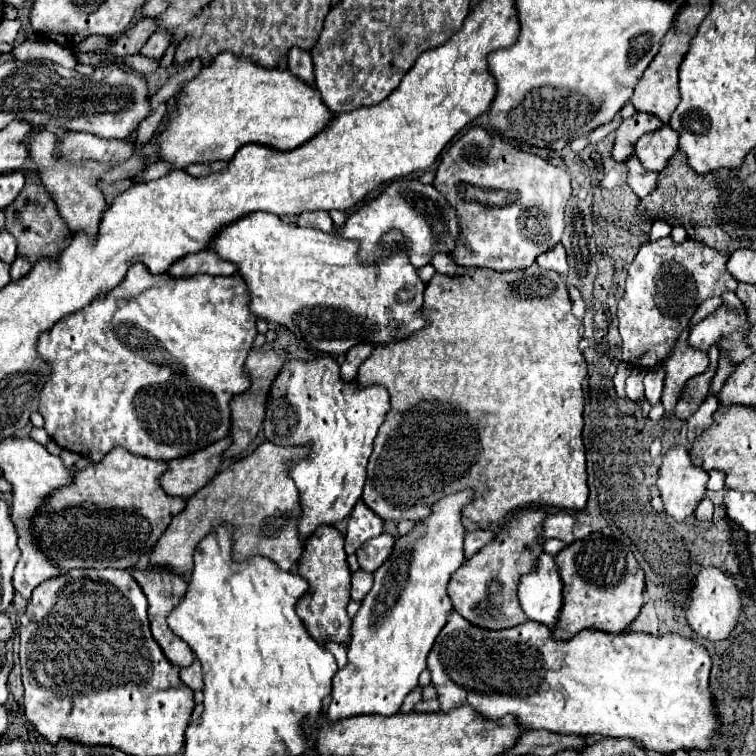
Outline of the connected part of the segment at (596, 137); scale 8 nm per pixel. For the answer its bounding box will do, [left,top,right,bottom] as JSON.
[588,113,622,144]

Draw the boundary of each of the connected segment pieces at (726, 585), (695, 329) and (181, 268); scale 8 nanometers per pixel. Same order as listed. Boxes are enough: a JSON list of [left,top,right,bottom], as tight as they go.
[[684,568,742,640],[688,304,752,364],[168,250,236,278]]

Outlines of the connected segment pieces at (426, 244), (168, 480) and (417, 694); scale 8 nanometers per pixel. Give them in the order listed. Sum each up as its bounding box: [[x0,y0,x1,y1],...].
[[338,178,460,268],[160,436,232,498],[400,686,422,712]]

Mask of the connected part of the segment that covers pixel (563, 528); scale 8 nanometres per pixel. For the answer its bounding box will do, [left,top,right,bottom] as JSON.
[544,512,574,542]

